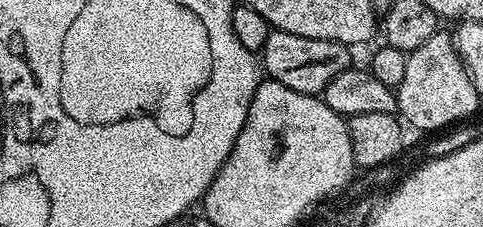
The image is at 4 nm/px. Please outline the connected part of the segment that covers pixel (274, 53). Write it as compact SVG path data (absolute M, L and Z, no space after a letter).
M269 31L266 38L266 46L262 53L262 68L271 79L282 82L282 86L290 86L290 90L298 90L302 94L315 96L323 93L327 86L338 74L342 74L353 63L349 45L330 42L322 38L302 38L302 34L290 34L289 32Z

